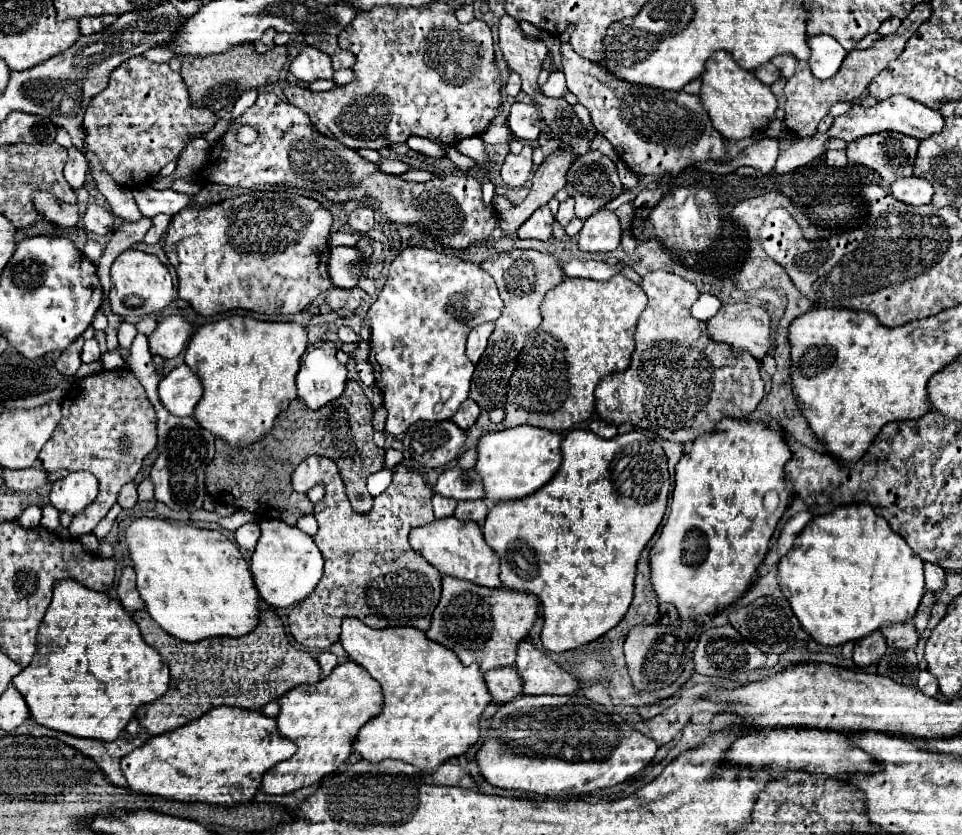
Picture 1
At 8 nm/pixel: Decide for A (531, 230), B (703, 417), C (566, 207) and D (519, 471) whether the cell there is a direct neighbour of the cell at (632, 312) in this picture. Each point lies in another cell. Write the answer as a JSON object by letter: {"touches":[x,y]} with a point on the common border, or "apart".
{"A":"apart","B":{"touches":[632,352]},"C":"apart","D":{"touches":[535,426]}}

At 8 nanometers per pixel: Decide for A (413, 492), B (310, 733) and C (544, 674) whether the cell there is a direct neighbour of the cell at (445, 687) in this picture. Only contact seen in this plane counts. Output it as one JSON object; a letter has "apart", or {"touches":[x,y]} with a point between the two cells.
{"A":{"touches":[375,627]},"B":{"touches":[382,695]},"C":"apart"}

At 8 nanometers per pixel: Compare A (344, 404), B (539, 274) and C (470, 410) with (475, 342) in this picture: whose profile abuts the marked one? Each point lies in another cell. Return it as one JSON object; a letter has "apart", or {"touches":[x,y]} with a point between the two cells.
{"A":"apart","B":{"touches":[487,343]},"C":"apart"}

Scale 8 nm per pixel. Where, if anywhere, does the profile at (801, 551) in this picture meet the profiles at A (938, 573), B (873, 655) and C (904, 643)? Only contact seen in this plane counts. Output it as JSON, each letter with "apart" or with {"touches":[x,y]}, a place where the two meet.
{"A":{"touches":[923,577]},"B":{"touches":[867,635]},"C":{"touches":[895,622]}}

